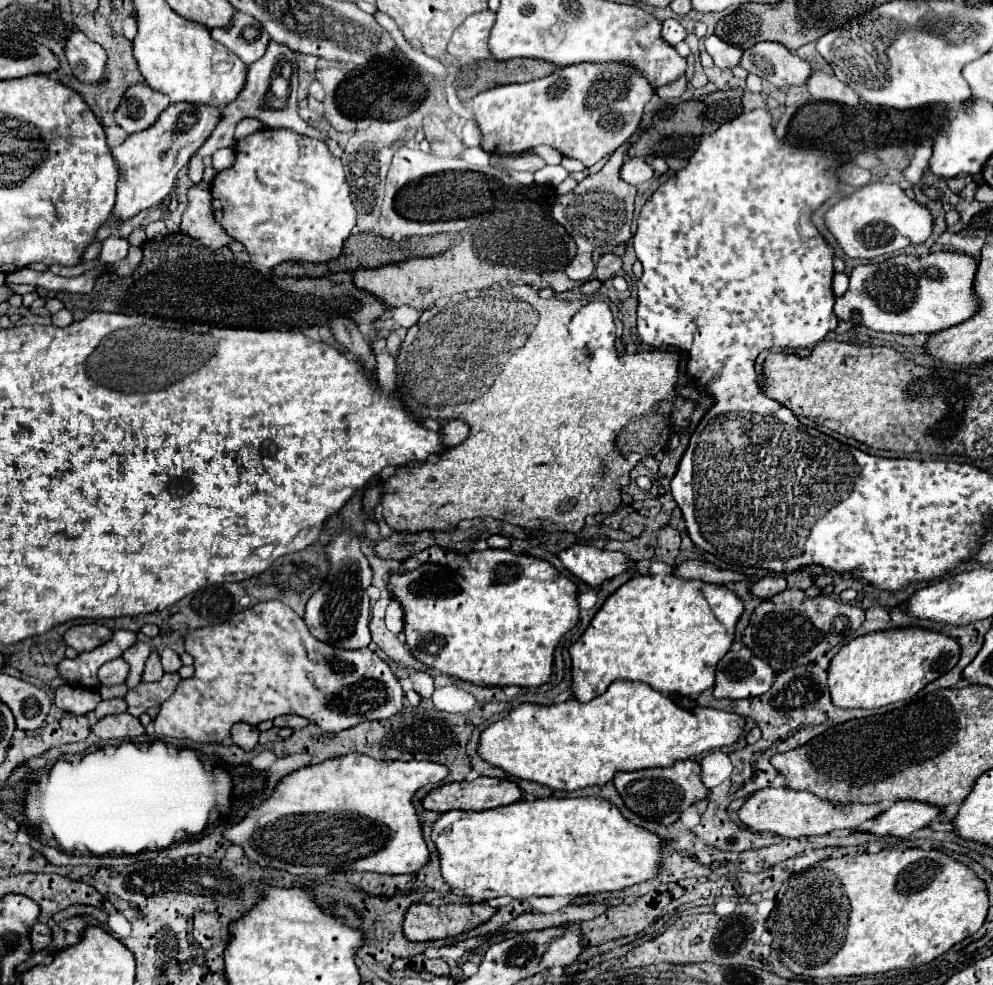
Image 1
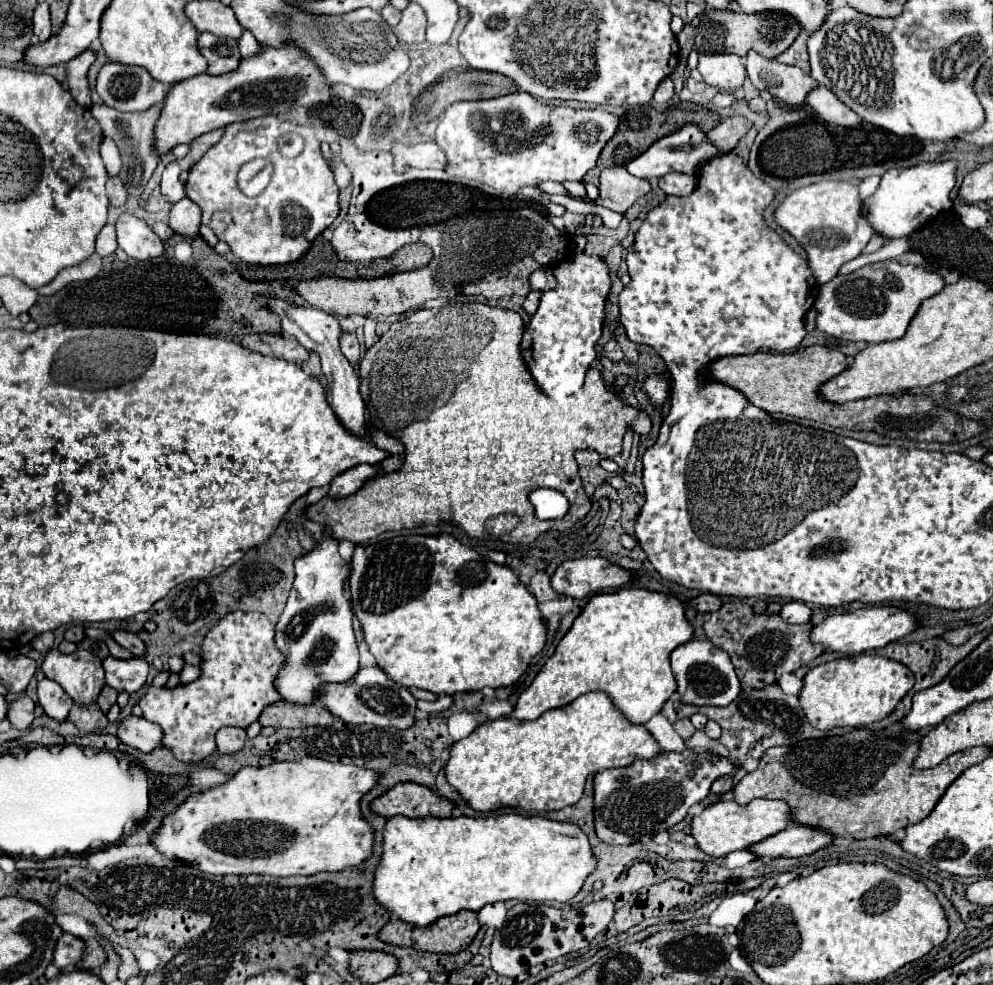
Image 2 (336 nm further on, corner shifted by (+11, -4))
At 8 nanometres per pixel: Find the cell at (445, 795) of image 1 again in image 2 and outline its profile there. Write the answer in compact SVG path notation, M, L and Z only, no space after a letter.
M402 782L388 790L384 796L372 802L372 810L384 818L392 818L396 814L404 814L408 818L422 818L422 816L452 816L456 804L444 796L438 796L434 790Z

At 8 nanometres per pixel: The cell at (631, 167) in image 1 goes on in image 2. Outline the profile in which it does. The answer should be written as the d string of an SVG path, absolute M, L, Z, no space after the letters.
M684 126L684 130L678 130L676 134L670 134L668 138L662 138L660 142L654 142L654 146L650 146L644 154L640 154L636 160L628 162L628 172L636 178L660 178L664 174L670 172L682 172L682 174L694 174L698 170L698 166L706 160L710 160L712 156L718 156L720 152L708 142L706 134L698 128L698 126Z

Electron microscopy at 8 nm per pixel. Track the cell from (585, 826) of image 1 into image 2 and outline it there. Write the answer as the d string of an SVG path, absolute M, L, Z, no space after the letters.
M500 814L486 818L406 818L392 816L384 826L384 854L374 878L376 900L398 914L400 920L414 926L428 926L442 916L460 910L478 912L498 900L536 900L536 902L570 902L584 886L584 880L596 870L596 856L584 830L572 822L556 822L542 816Z

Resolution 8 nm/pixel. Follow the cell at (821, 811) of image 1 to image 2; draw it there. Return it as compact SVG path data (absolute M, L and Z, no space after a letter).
M720 800L704 808L700 816L692 820L692 836L698 842L698 848L710 856L726 856L734 850L744 850L756 842L778 834L786 826L790 826L792 812L784 800L752 800L746 806L740 806L736 800Z

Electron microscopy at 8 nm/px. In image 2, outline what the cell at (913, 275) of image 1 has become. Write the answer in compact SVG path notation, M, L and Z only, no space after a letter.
M894 260L862 266L852 274L838 274L834 280L820 286L814 302L816 328L850 342L886 342L898 340L906 334L920 304L944 288L944 278L924 266L900 264Z

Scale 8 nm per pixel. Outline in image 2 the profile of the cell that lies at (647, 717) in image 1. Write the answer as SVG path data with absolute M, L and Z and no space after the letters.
M598 690L576 698L568 706L548 710L536 720L498 718L482 724L468 738L452 744L450 760L446 764L446 778L474 810L492 812L498 808L518 808L526 812L546 812L576 804L582 798L588 774L630 766L638 758L654 758L660 752L662 750L656 738L642 724L632 724L624 718L624 714L612 704L612 698Z

